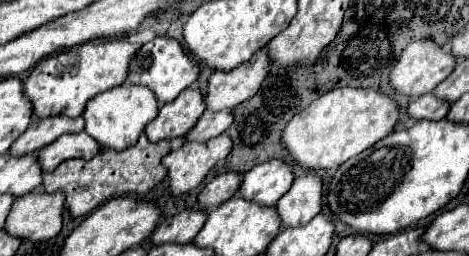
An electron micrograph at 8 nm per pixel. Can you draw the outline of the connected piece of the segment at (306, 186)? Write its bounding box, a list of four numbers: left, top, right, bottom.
[276,175,322,227]

